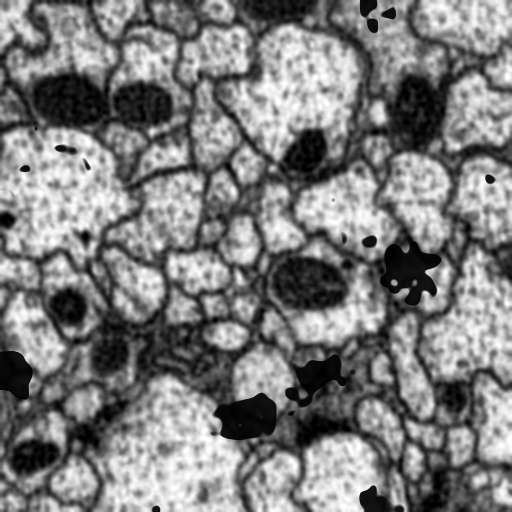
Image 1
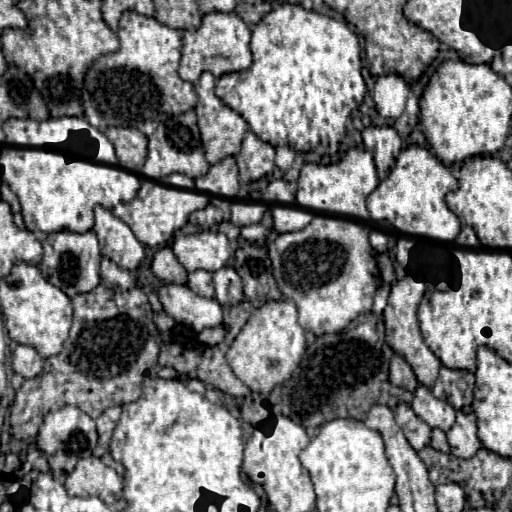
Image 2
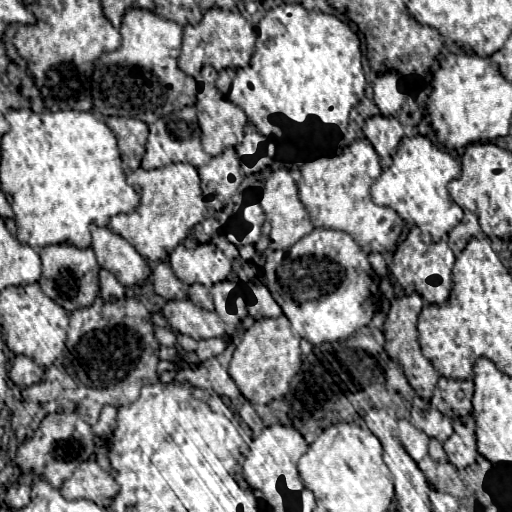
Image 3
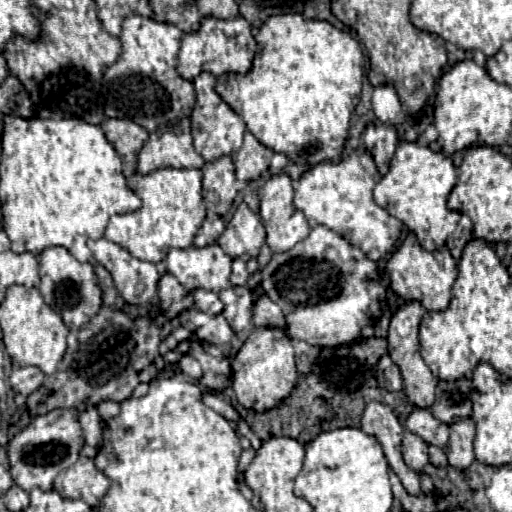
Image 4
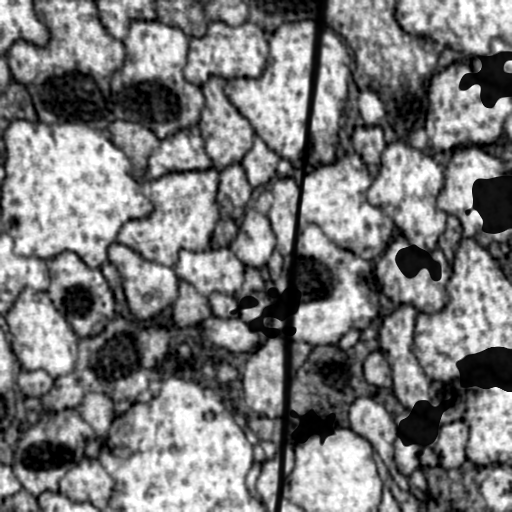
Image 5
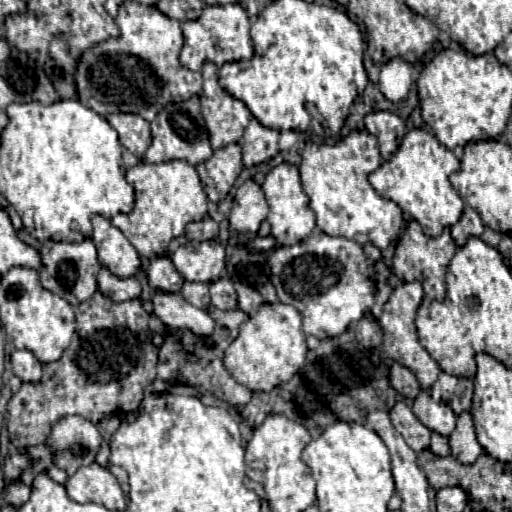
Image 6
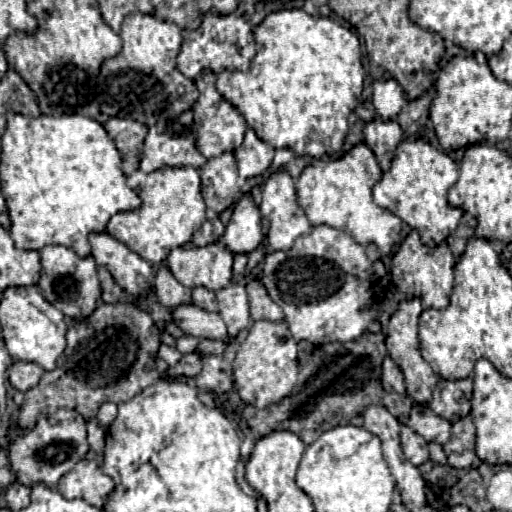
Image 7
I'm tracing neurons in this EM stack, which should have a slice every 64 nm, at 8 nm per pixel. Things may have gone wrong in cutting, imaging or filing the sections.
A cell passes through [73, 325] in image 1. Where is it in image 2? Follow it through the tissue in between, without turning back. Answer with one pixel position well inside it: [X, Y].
[73, 262]

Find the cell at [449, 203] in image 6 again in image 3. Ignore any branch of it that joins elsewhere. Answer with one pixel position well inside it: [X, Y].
[417, 185]

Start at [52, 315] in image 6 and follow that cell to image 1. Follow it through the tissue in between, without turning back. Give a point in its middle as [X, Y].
[33, 342]

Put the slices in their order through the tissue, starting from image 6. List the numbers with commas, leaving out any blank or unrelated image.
6, 2, 3, 7, 4, 5, 1

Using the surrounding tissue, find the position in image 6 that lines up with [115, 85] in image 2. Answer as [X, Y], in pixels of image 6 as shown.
[117, 75]

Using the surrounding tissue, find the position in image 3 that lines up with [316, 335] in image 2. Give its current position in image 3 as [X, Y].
[315, 343]

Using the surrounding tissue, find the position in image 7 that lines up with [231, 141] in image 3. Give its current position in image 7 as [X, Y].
[231, 141]

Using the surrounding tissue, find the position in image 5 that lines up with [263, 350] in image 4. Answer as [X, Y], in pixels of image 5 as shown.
[277, 353]

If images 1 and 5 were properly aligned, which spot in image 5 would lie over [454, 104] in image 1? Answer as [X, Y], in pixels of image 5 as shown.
[442, 102]

